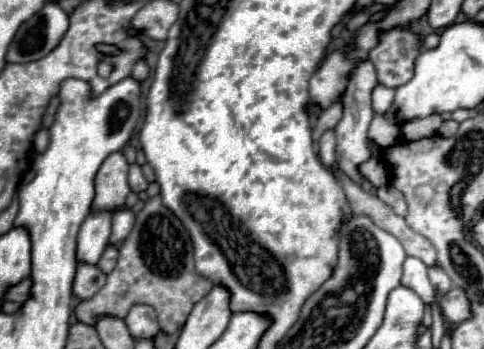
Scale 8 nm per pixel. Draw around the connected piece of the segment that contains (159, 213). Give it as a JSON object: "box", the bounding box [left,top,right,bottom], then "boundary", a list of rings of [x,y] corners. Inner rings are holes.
{"box":[74,196,212,332],"boundary":[[[154,196],[146,206],[136,214],[134,228],[124,240],[118,256],[116,268],[108,274],[106,284],[90,300],[82,300],[74,314],[78,322],[96,326],[102,316],[126,318],[128,310],[136,304],[148,304],[156,310],[162,332],[178,332],[196,300],[200,302],[212,290],[212,282],[200,278],[194,270],[192,240],[184,224],[162,204],[160,196]],[[198,284],[198,294],[194,294]]]}

